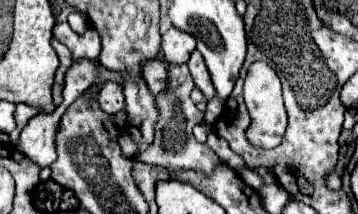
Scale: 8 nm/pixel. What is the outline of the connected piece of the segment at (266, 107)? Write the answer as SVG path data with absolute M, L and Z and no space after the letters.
M264 61L255 62L249 67L245 85L243 85L243 97L245 97L245 105L249 109L249 117L251 117L249 129L245 131L247 141L261 149L277 147L287 129L287 113L285 113L283 97L281 97L281 81L279 81L277 73Z

